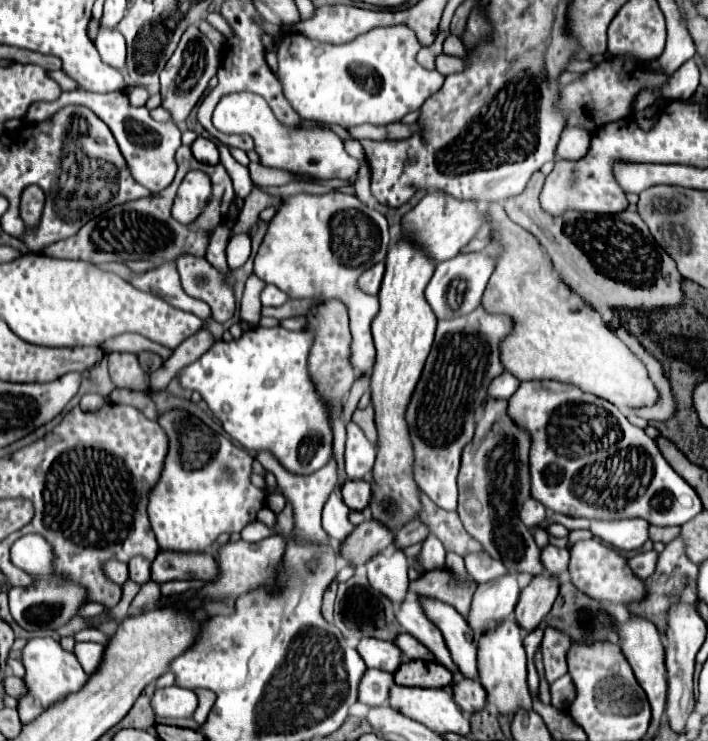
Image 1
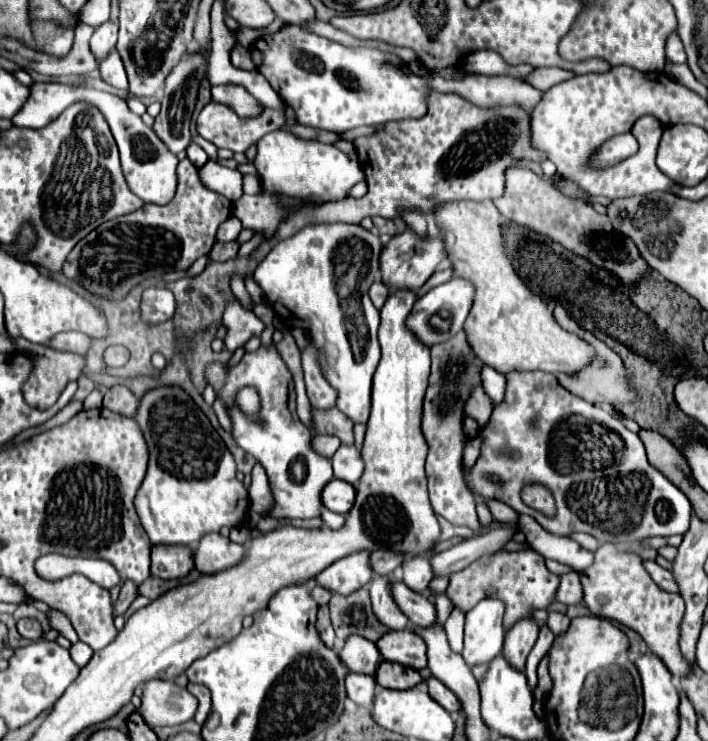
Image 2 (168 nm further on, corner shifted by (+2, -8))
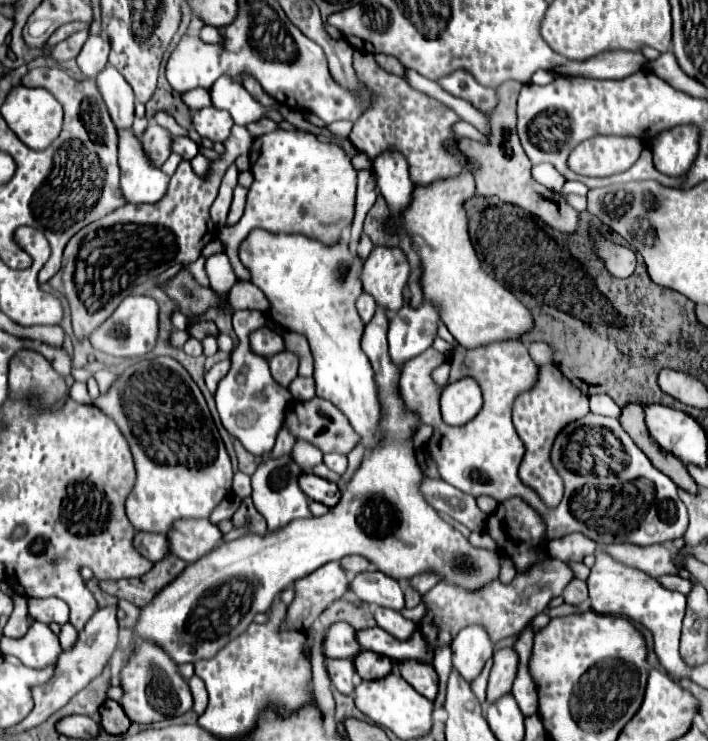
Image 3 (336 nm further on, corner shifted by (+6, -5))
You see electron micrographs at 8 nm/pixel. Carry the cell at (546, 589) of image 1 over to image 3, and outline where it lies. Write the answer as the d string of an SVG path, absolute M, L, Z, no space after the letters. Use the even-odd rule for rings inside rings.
M507 646L495 652L487 686L487 702L489 698L497 698L497 694L505 694L505 690L511 690L513 680L517 678L517 668L519 668L519 656L515 648Z

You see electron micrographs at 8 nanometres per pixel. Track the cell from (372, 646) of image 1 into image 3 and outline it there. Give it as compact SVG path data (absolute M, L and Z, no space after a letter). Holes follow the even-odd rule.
M337 622L329 626L323 642L323 652L327 658L347 658L353 660L361 652L361 644L357 642L357 632L353 626L345 622Z

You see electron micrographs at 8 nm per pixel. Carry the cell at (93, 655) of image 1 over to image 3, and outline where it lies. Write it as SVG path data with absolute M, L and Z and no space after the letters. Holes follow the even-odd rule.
M65 624L65 626L61 628L59 640L61 640L61 648L63 648L63 650L73 648L75 642L77 642L77 630L75 630L71 624Z

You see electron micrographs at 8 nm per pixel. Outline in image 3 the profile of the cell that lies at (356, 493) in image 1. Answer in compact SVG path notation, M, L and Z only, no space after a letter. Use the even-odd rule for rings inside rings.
M301 474L301 490L315 502L321 502L325 506L335 506L341 500L341 490L335 482L329 482L325 478L319 478L315 474Z

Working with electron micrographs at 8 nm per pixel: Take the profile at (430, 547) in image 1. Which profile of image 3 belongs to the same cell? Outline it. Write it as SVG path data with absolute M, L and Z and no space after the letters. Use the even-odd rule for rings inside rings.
M403 580L403 592L405 592L405 600L407 600L407 608L413 608L419 604L421 594L409 584L409 580Z

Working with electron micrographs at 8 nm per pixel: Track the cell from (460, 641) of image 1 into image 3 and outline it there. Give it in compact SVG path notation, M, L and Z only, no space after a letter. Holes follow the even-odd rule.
M367 570L361 572L353 578L351 588L359 600L369 602L369 604L377 604L383 608L391 608L391 610L403 610L405 608L405 598L403 598L403 590L399 586L399 580L379 572L379 570Z

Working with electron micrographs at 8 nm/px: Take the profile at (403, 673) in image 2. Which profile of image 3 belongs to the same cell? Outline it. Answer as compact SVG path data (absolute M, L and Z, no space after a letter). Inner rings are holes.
M369 652L357 654L357 660L353 660L353 662L357 666L357 674L363 680L379 680L379 678L385 678L395 668L395 662L391 658L385 658L381 654L369 654Z

